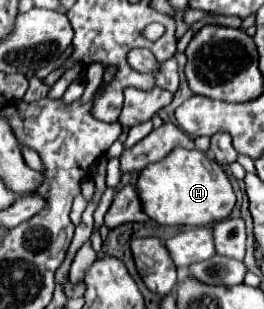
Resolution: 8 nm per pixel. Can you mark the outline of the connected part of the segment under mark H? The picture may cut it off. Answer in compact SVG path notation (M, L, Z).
M175 148L161 162L149 164L137 180L143 212L165 226L207 226L225 220L235 206L235 192L223 168L201 150Z

